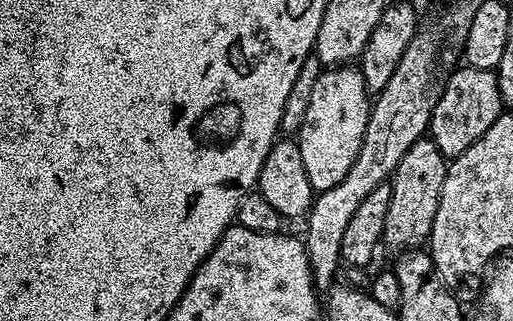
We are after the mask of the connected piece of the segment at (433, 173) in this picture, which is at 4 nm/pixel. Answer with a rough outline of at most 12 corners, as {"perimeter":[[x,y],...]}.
{"perimeter":[[418,138],[392,173],[383,244],[432,236],[449,162]]}

